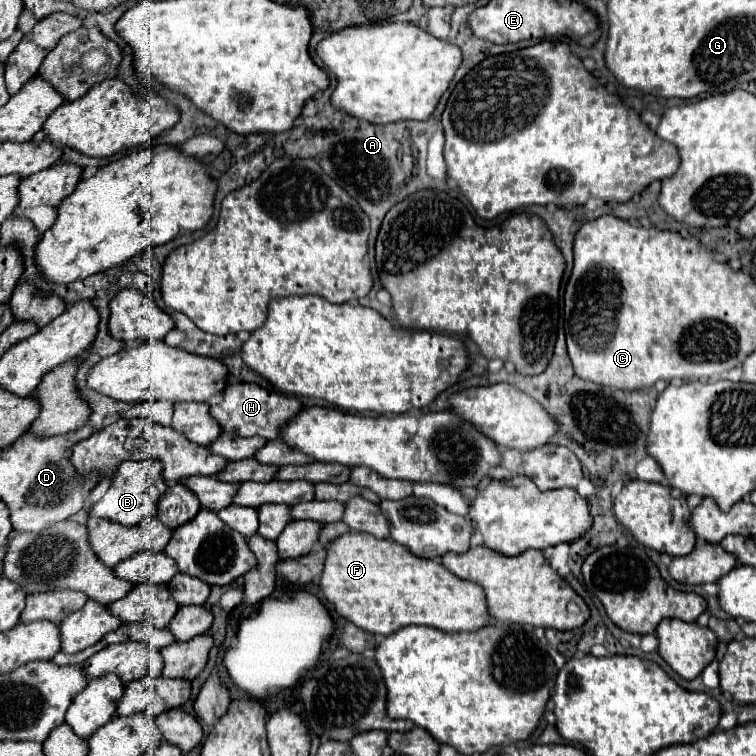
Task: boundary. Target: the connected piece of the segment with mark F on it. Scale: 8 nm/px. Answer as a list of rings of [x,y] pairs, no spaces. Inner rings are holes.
[[[346,533],[342,537],[338,537],[330,547],[326,547],[328,551],[328,557],[326,557],[326,563],[324,563],[324,573],[322,573],[322,579],[320,579],[320,589],[322,593],[326,595],[328,601],[332,601],[336,605],[336,611],[346,617],[348,621],[352,621],[354,625],[358,625],[360,629],[364,631],[370,631],[370,633],[376,633],[376,635],[390,635],[402,627],[408,627],[408,625],[428,625],[428,627],[436,627],[436,629],[442,629],[442,631],[476,631],[480,627],[486,627],[488,625],[488,605],[486,605],[486,595],[484,595],[484,589],[478,585],[478,583],[472,583],[472,581],[466,581],[466,579],[460,579],[456,575],[452,575],[442,563],[434,561],[434,559],[422,559],[422,557],[416,557],[408,547],[404,545],[398,545],[396,541],[392,539],[376,539],[372,537],[370,533]]]

